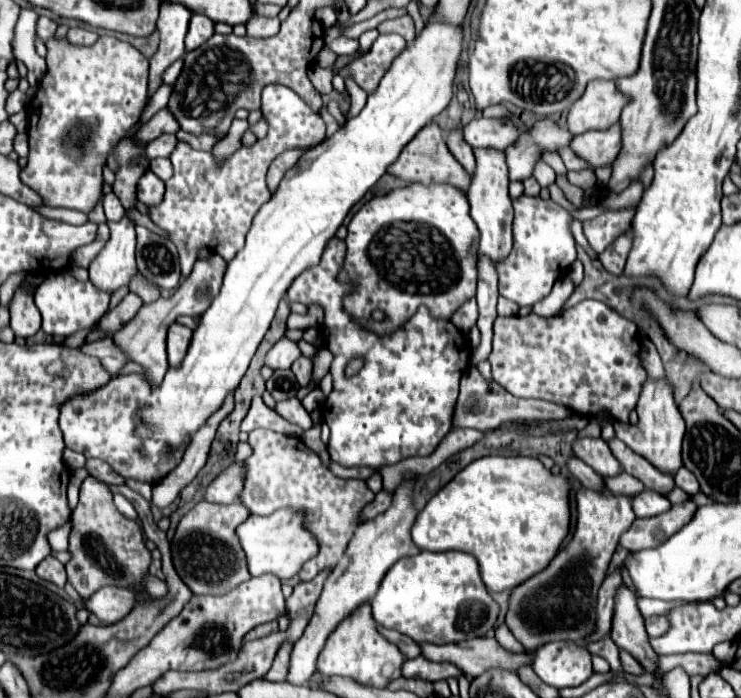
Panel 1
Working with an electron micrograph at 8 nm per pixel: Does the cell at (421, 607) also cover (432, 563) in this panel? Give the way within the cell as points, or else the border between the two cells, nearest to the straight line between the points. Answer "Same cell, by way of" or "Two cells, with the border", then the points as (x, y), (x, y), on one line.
Same cell, by way of (423, 607)

